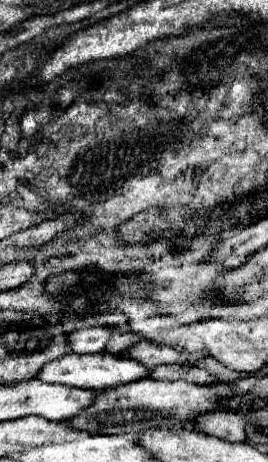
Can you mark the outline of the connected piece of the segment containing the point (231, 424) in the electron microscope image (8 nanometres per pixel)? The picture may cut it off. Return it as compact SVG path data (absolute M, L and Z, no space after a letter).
M213 411L213 413L205 413L195 421L197 431L207 433L207 435L217 435L219 439L225 441L245 441L245 419L237 413L237 411Z

